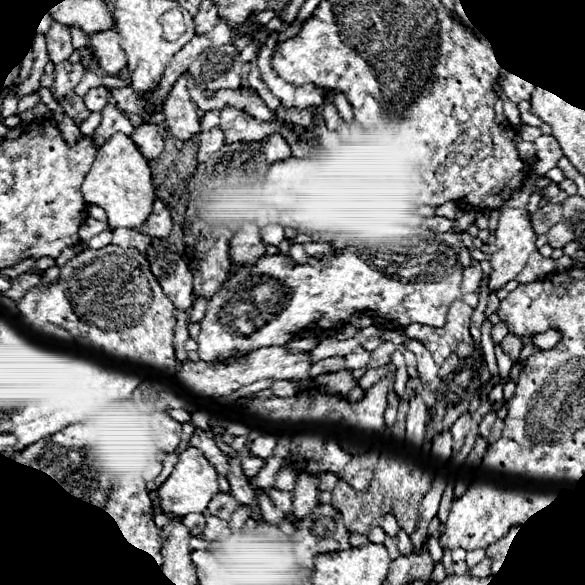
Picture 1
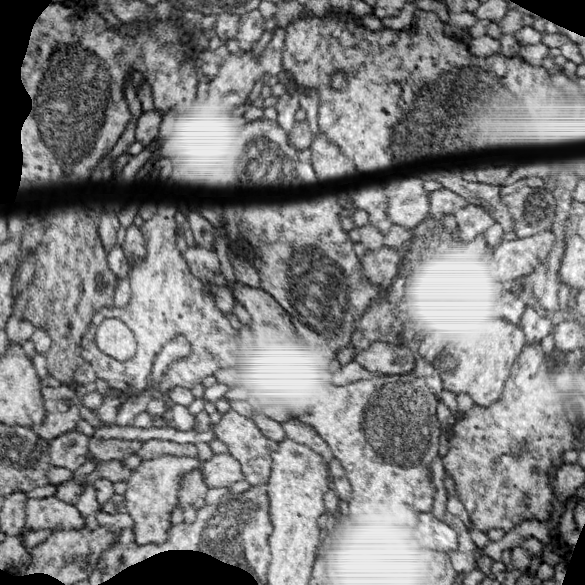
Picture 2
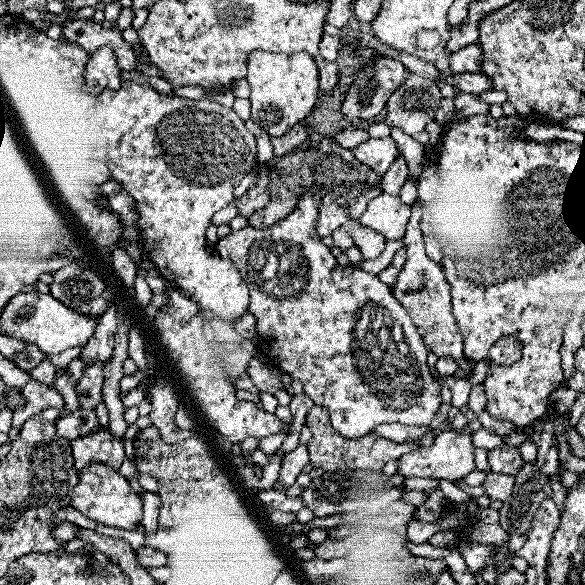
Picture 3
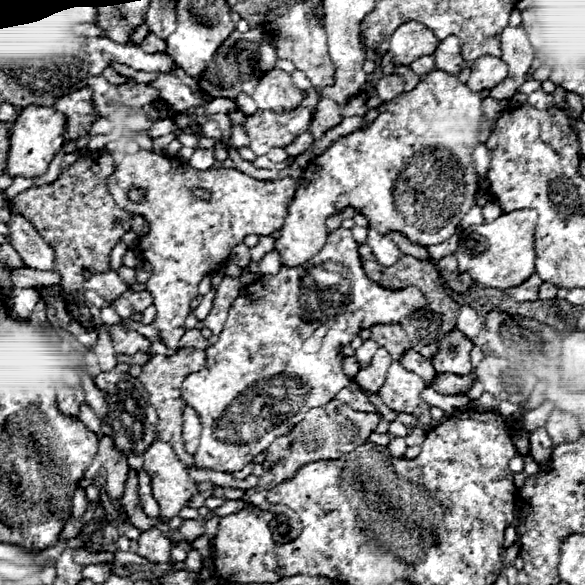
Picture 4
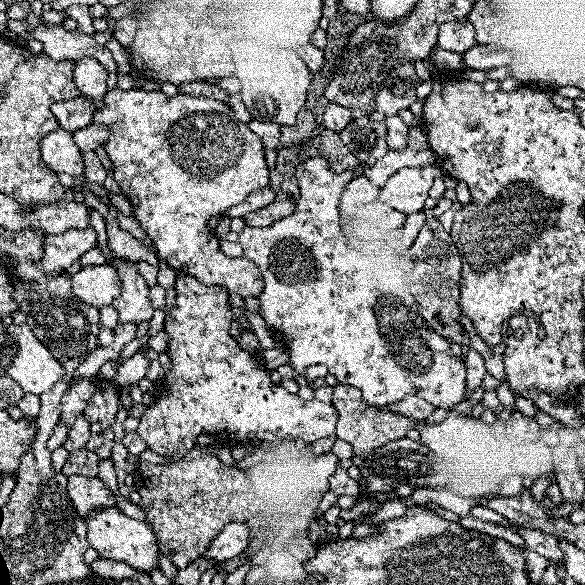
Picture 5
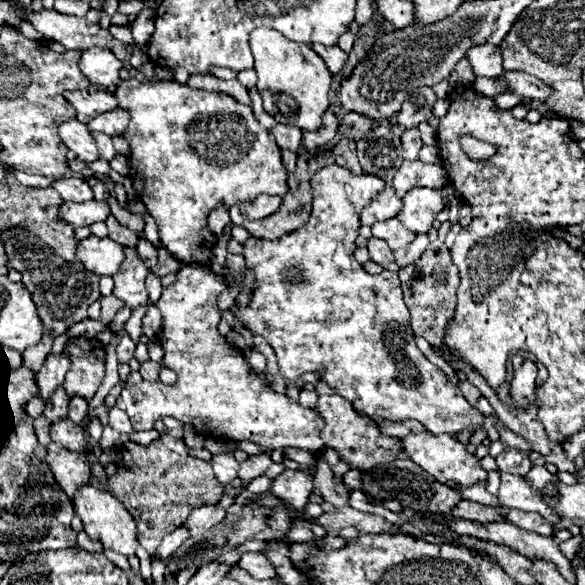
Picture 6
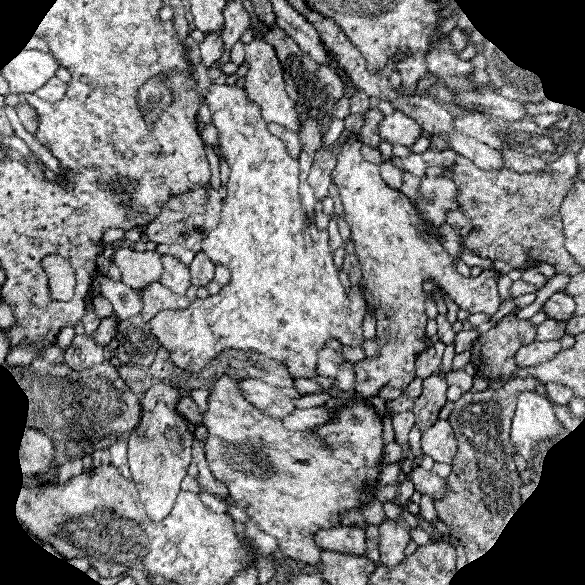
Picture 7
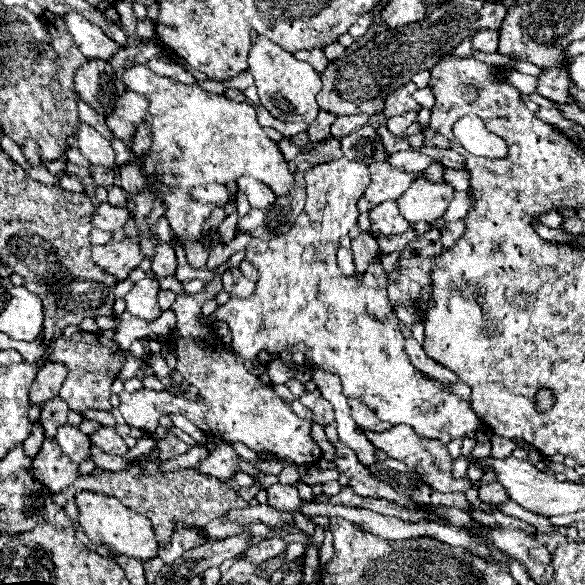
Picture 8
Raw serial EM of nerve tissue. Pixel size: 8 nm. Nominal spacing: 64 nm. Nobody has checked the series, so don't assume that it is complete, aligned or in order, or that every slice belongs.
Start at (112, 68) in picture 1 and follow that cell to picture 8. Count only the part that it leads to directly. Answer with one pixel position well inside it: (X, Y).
(403, 8)

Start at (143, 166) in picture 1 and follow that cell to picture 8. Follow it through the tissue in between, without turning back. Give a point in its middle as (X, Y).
(288, 90)

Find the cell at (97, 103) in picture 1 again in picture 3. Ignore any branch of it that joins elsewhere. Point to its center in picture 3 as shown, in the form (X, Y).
(339, 13)

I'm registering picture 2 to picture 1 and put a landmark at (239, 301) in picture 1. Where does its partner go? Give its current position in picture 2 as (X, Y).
(332, 308)

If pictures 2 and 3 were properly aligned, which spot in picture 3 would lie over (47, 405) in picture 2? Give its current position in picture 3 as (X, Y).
(105, 457)

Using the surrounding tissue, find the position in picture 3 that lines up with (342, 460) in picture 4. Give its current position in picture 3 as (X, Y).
(454, 284)

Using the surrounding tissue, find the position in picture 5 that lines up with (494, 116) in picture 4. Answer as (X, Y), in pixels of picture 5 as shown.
(138, 75)

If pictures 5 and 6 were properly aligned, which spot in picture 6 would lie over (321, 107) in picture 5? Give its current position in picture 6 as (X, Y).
(340, 114)

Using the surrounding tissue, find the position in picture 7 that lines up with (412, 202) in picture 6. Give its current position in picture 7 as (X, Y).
(144, 284)

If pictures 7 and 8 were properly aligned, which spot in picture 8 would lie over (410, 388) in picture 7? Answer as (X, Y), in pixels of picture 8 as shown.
(169, 296)

